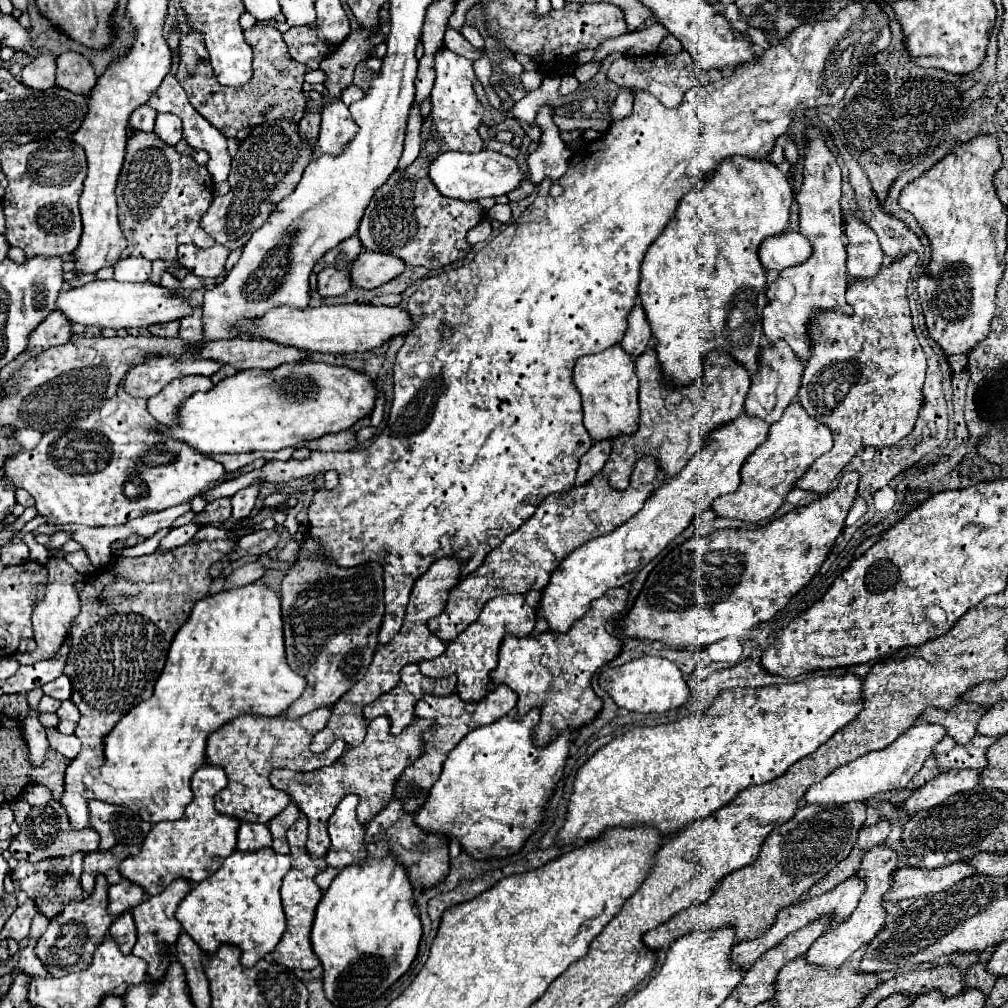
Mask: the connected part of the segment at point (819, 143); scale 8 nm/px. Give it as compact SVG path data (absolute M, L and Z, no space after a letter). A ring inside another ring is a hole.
M811 126L805 130L805 164L803 164L803 184L795 196L799 204L799 232L811 242L813 254L797 266L781 270L779 278L767 288L767 306L763 308L763 334L769 344L783 338L793 352L805 362L811 354L807 338L807 322L817 310L839 310L851 312L845 300L845 290L849 284L847 274L847 250L841 240L841 170L837 158L825 146L819 128Z

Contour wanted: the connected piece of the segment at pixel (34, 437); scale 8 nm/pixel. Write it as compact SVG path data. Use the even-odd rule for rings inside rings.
M24 428L17 430L14 436L22 448L32 450L39 443L43 434L33 428Z

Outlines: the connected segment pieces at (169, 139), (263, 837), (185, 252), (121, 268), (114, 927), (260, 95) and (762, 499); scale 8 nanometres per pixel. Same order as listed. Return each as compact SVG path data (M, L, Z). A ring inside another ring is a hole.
M167 112L157 114L155 132L157 132L157 134L161 136L161 140L165 140L167 144L177 144L177 142L183 138L183 126L181 126L179 116L167 114Z
M241 822L239 836L237 836L237 850L269 848L269 846L271 846L271 832L269 832L267 824Z
M217 242L211 248L189 246L189 250L188 244L182 244L178 247L177 259L195 276L217 278L225 268L225 260L229 252L231 250L227 250L223 244Z
M123 258L115 264L115 280L119 282L147 282L151 276L151 260L139 258Z
M123 912L121 916L117 916L109 928L109 934L115 936L115 940L119 940L119 946L123 948L123 952L131 952L131 948L135 946L135 922L131 912Z
M257 23L253 28L244 31L244 37L248 44L253 48L253 80L241 88L223 88L221 84L217 84L213 72L211 72L211 64L207 60L207 50L205 50L205 42L203 36L197 30L189 30L187 34L180 37L180 63L175 78L179 80L179 84L185 88L193 108L211 124L215 124L215 128L219 128L223 132L223 136L233 136L237 140L243 140L243 136L247 136L247 132L255 126L261 124L263 120L271 120L271 118L287 118L287 120L295 120L299 122L299 118L303 116L303 108L305 108L305 94L301 94L303 88L303 78L307 68L297 62L291 60L288 54L288 48L281 38L281 32L271 25Z
M793 402L783 412L783 418L769 428L769 438L763 448L757 448L741 470L741 486L733 494L725 494L713 500L711 508L723 518L741 518L759 522L773 516L787 494L795 488L795 482L807 472L807 468L833 446L833 436L827 424L811 418L799 402Z

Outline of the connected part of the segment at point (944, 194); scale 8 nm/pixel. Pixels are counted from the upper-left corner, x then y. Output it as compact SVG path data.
M977 134L973 136L971 140L963 142L957 150L949 152L941 162L937 162L935 166L931 166L927 172L923 172L919 178L911 180L903 190L901 190L901 196L899 196L899 206L909 210L921 224L921 228L925 230L927 238L929 238L929 244L931 244L931 262L929 262L929 270L925 276L919 278L919 300L921 300L921 308L923 308L923 314L925 314L925 322L927 322L927 332L929 336L943 348L943 352L949 356L949 354L967 354L977 342L981 342L987 334L989 334L989 322L993 318L993 312L995 312L995 290L997 290L997 284L1001 280L1001 274L1003 274L1003 268L1005 268L1005 250L1007 250L1007 240L1005 240L1005 232L1007 232L1007 210L1003 208L1003 204L999 202L997 194L995 194L995 188L993 188L993 174L1001 168L1001 154L999 154L999 144L995 140L995 136L991 134Z

